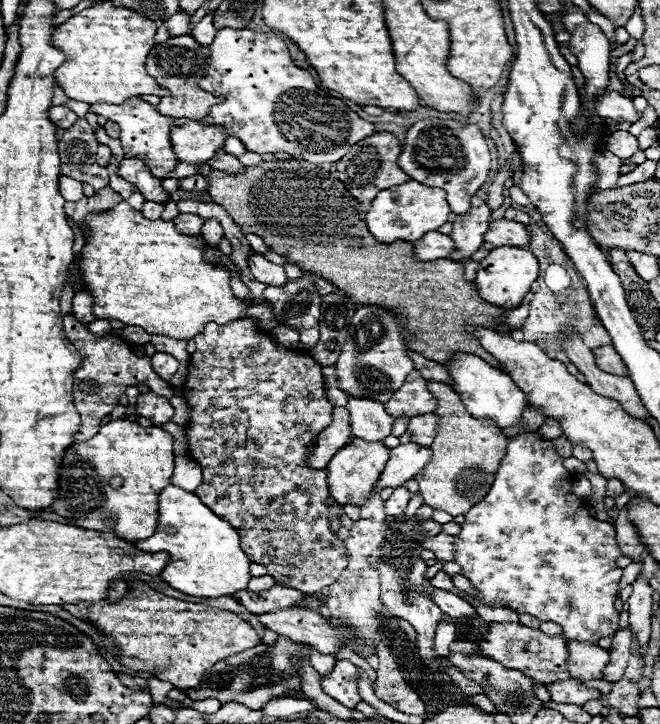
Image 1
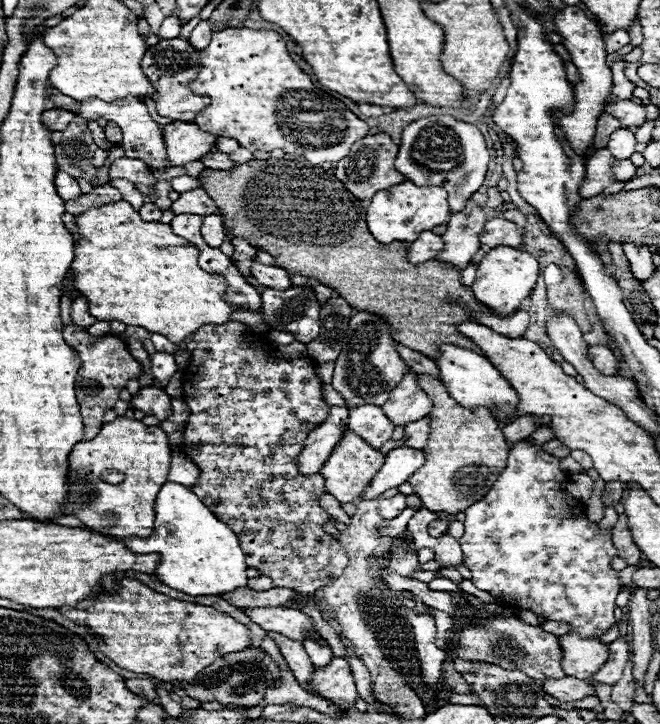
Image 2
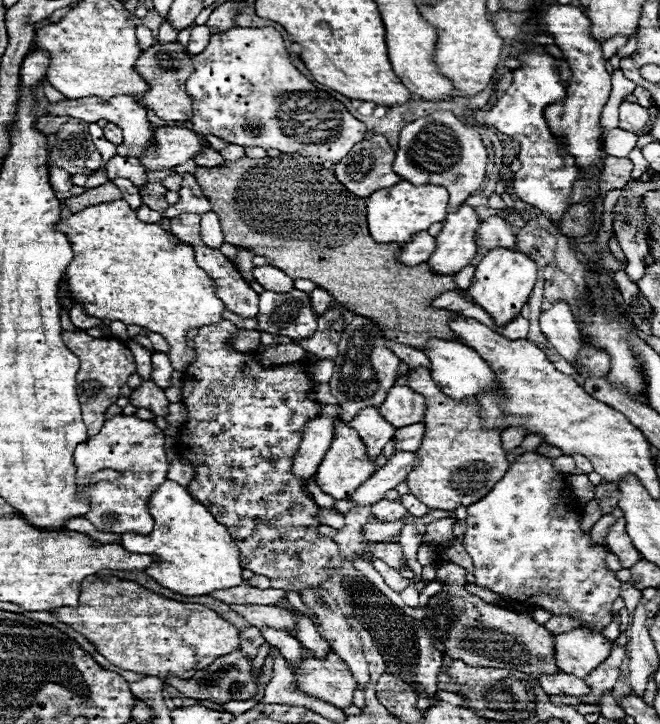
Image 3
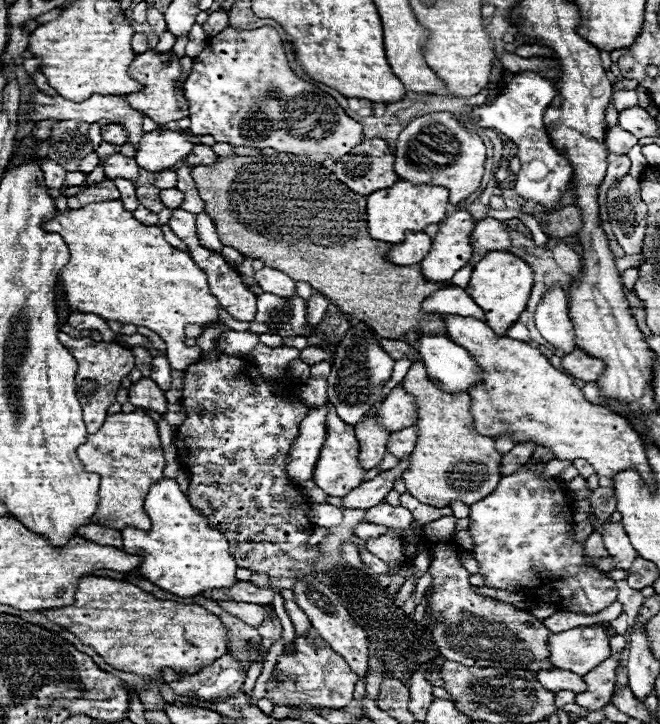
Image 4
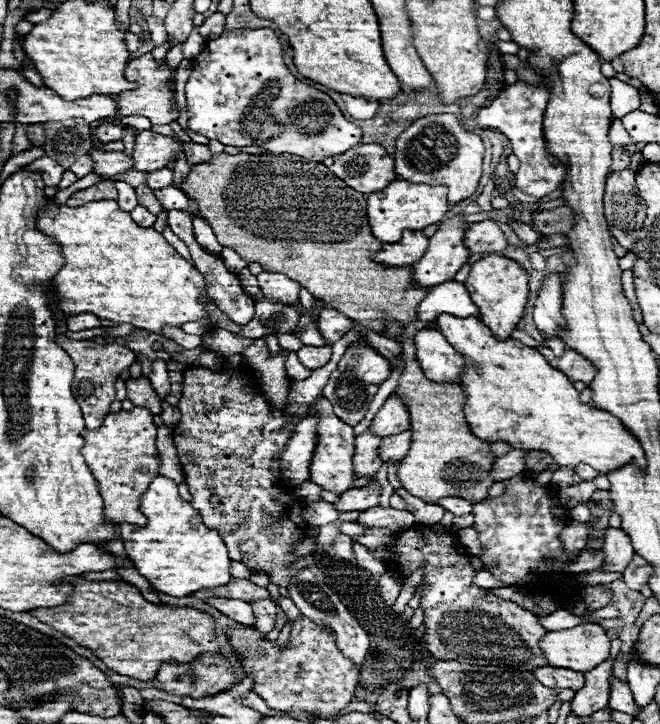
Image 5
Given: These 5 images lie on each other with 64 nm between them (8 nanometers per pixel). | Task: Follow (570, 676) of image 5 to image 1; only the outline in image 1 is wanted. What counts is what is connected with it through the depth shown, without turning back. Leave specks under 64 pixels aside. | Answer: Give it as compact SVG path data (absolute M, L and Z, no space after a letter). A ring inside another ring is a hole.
M562 680L562 682L552 682L548 684L548 690L552 694L554 702L560 704L576 704L584 706L588 700L602 698L600 690L592 690L580 684L580 680Z

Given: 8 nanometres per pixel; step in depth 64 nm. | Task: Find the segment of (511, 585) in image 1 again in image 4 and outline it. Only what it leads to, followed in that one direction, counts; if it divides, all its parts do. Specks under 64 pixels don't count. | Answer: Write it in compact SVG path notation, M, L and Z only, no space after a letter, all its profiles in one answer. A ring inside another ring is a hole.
M528 460L514 474L504 476L496 490L484 500L470 506L470 538L472 538L472 556L478 560L478 574L484 576L484 586L508 590L522 594L528 600L542 600L556 606L556 610L574 612L574 614L596 614L608 608L618 592L616 582L606 576L604 570L588 564L584 556L584 542L574 540L574 508L568 504L568 490L560 484L558 478L544 478L546 464Z

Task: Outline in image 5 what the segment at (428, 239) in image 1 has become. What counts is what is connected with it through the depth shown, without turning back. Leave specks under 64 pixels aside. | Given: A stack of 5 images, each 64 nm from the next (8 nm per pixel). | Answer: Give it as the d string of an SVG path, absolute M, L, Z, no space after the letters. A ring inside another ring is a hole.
M406 230L402 240L396 244L384 244L376 254L376 262L386 266L410 266L418 262L428 250L428 236L420 230Z

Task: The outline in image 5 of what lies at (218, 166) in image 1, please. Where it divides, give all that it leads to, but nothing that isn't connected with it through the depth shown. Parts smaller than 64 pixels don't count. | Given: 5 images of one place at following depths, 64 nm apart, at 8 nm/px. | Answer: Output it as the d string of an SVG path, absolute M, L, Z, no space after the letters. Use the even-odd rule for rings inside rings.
M188 142L184 154L186 154L186 160L188 160L190 164L200 164L200 162L208 162L208 160L212 160L212 152L210 152L210 148L204 146L204 144Z

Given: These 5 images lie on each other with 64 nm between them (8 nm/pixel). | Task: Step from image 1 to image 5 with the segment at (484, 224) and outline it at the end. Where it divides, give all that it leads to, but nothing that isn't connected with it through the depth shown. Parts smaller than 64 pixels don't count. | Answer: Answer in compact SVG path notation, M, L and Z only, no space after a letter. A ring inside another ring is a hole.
M456 214L440 224L430 238L428 250L420 262L412 264L416 286L436 286L454 280L454 274L468 262L470 250L464 246L464 234L470 224L464 222L464 214Z

